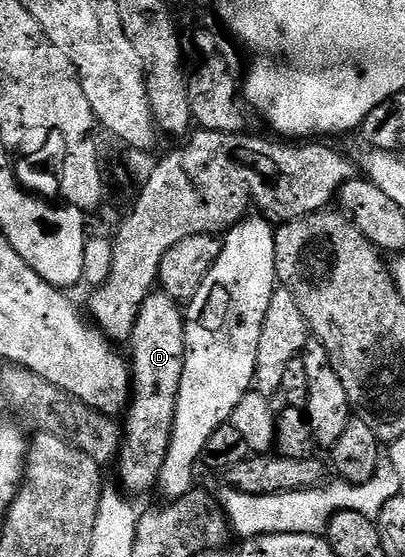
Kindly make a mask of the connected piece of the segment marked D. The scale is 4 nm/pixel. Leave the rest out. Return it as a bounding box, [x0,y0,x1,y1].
[119,291,186,494]

